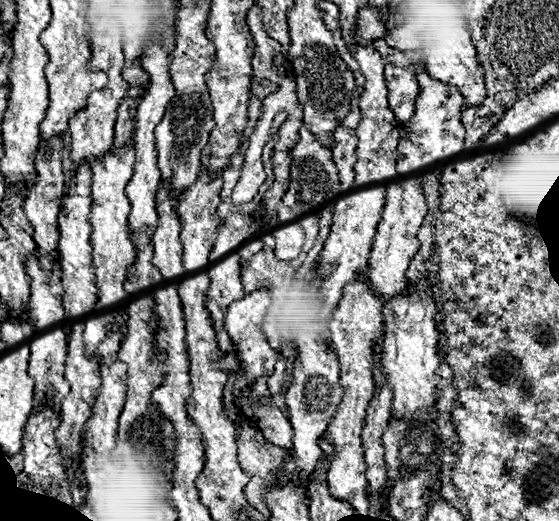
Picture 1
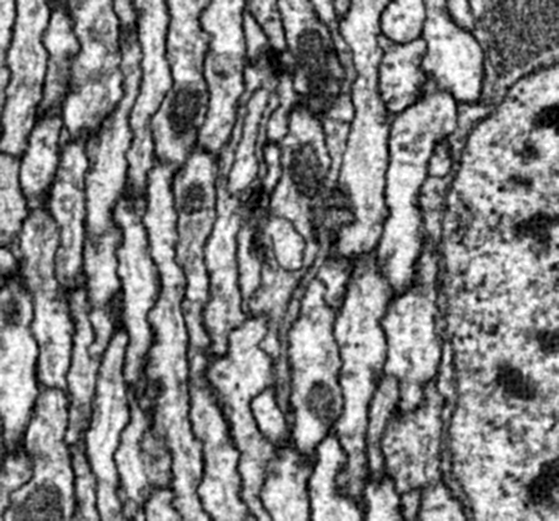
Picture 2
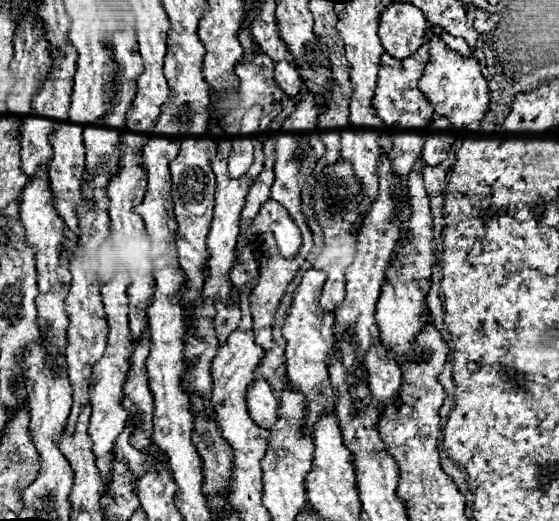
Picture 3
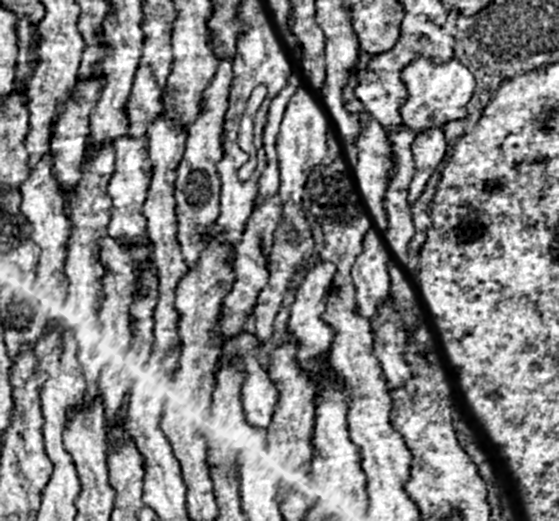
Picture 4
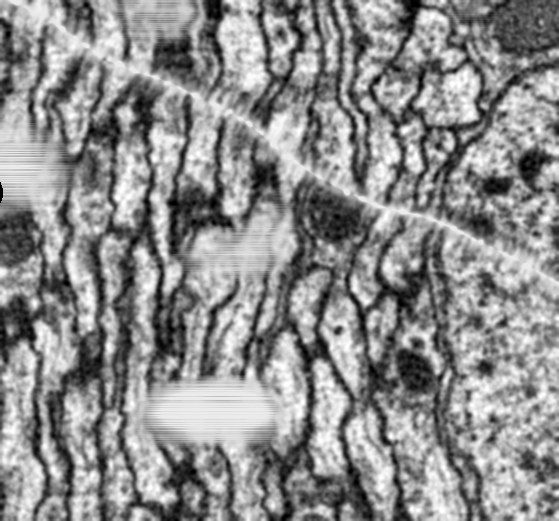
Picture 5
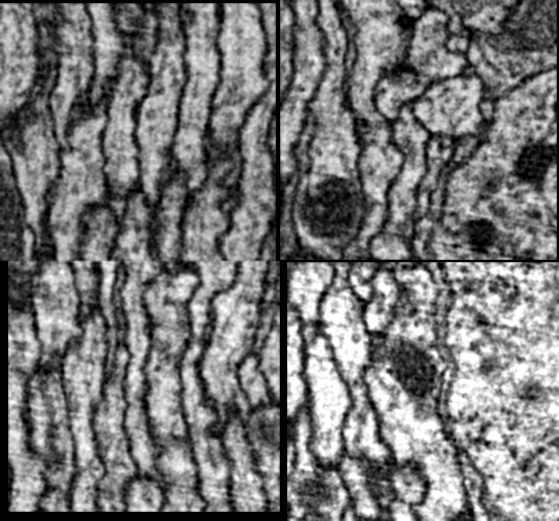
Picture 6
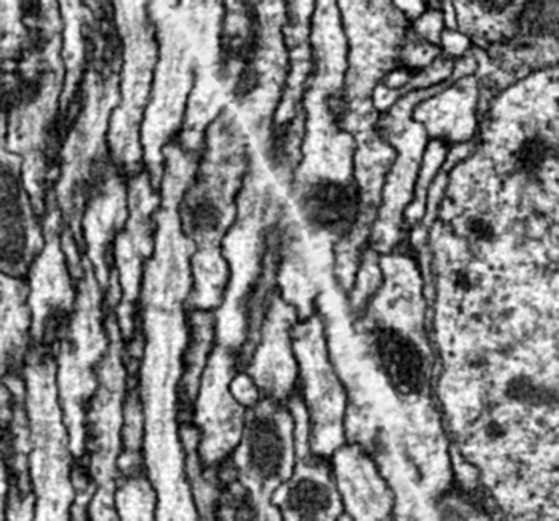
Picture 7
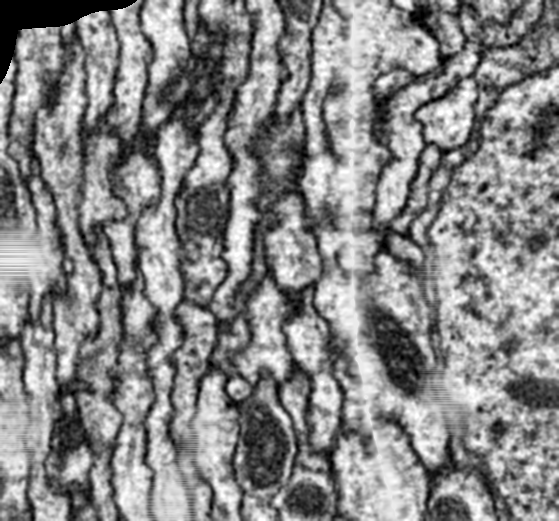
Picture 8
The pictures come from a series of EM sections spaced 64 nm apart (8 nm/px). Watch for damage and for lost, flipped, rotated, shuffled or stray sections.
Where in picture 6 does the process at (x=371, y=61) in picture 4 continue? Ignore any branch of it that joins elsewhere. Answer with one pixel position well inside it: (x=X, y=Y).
(x=429, y=61)

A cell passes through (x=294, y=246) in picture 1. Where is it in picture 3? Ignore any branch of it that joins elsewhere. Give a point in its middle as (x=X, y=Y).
(x=273, y=218)

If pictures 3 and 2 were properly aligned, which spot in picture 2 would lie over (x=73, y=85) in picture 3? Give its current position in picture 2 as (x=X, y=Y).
(x=73, y=74)

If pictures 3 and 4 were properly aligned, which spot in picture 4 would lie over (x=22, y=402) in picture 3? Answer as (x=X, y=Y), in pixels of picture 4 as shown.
(x=31, y=408)

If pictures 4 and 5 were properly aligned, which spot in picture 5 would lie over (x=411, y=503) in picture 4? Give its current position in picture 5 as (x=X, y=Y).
(x=405, y=516)

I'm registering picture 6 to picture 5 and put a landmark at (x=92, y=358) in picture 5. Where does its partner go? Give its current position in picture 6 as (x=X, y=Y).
(x=95, y=346)

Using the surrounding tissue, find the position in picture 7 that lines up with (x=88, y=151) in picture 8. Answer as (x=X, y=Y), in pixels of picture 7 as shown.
(x=90, y=149)

